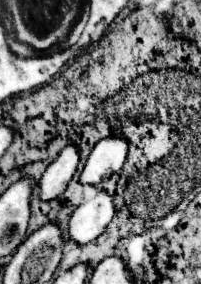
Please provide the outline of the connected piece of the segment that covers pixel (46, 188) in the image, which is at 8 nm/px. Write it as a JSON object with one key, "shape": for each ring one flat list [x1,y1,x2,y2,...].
{"shape":[[68,145,58,155,58,159,52,161,48,165,48,169,44,171,44,175,38,183,38,189,40,189,38,197,42,201,52,201,52,199,60,197,66,191,70,179,74,177,76,167,78,167,78,149,74,145]]}

